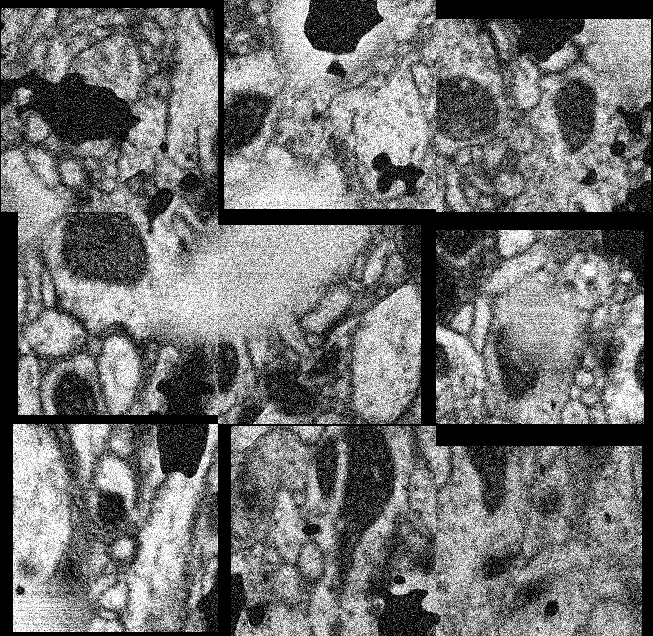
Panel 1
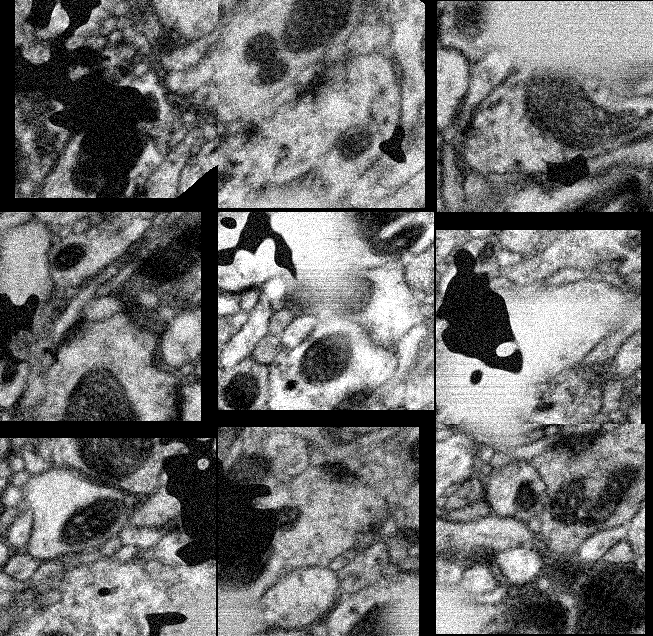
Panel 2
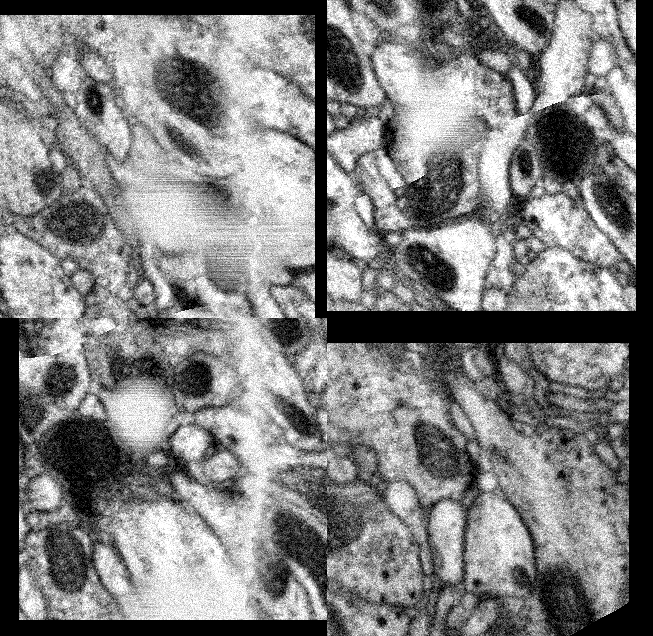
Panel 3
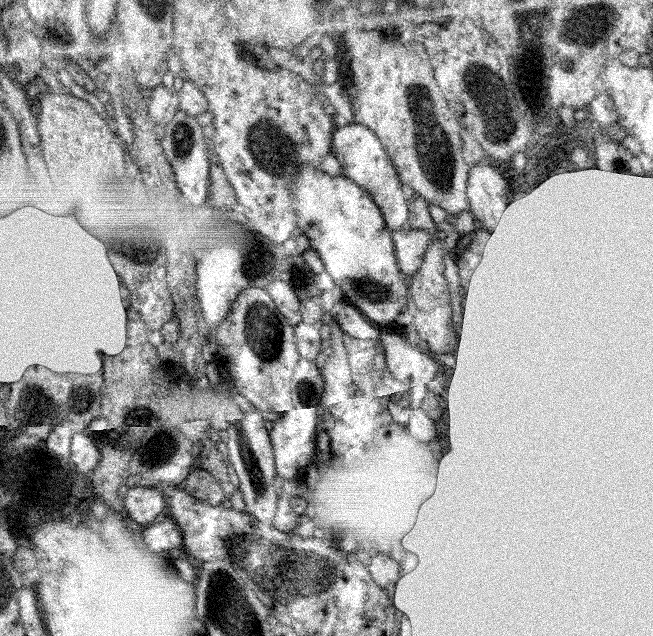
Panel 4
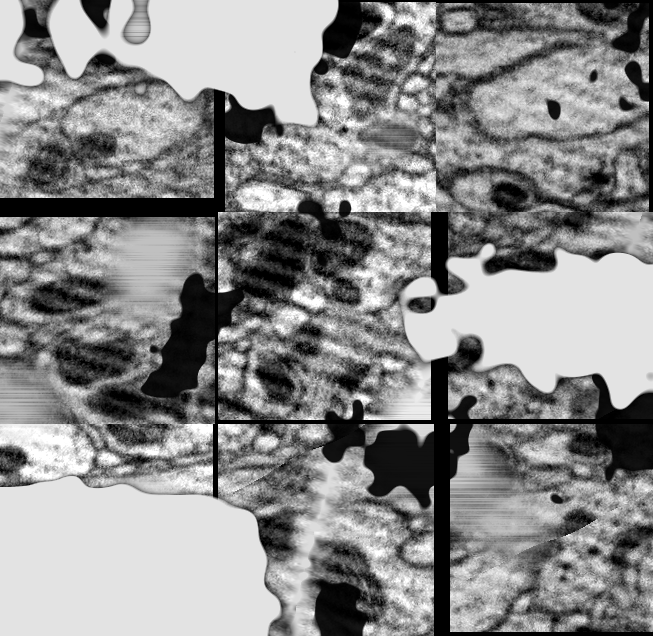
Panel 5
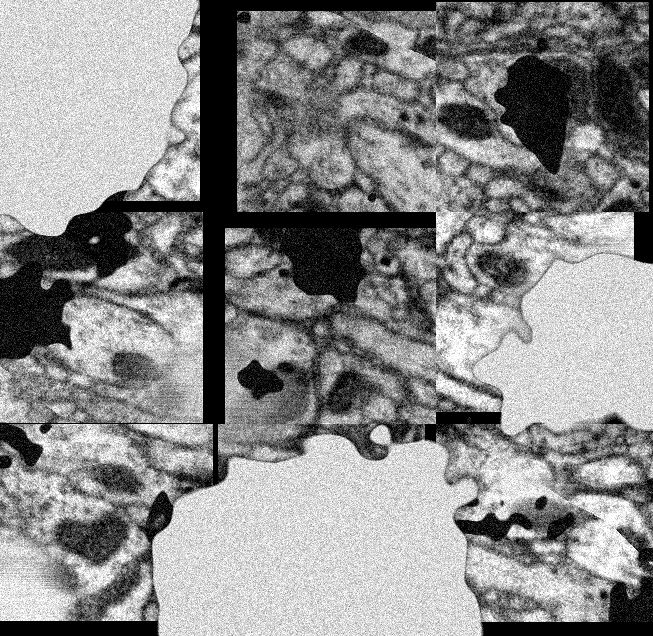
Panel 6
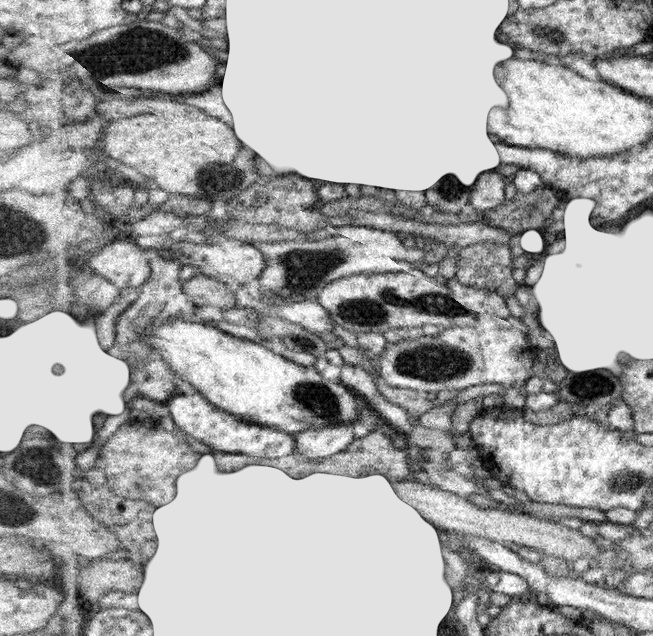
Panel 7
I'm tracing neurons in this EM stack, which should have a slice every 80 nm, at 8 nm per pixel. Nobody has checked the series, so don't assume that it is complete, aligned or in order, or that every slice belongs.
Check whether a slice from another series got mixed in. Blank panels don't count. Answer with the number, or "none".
none

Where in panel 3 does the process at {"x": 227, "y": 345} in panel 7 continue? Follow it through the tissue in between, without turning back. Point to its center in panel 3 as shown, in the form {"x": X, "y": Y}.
{"x": 300, "y": 192}

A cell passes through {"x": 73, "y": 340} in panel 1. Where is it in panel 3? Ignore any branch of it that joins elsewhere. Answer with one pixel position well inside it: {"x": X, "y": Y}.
{"x": 364, "y": 137}

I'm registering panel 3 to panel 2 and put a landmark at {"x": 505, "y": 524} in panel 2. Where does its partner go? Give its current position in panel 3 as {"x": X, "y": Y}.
{"x": 211, "y": 408}

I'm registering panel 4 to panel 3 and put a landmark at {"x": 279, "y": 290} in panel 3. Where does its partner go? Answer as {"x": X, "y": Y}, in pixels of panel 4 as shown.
{"x": 352, "y": 336}

